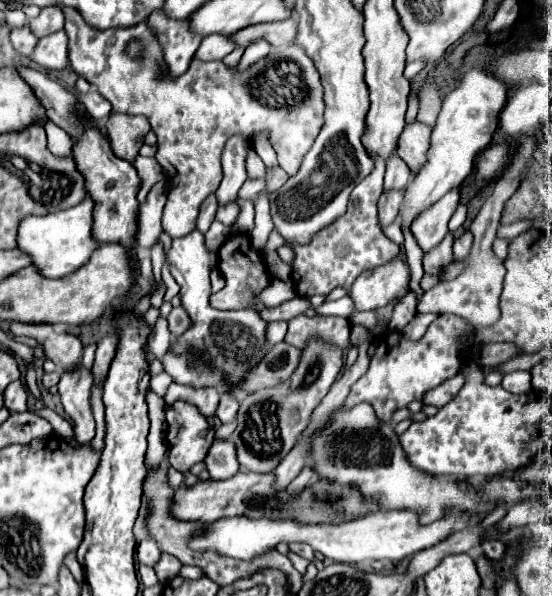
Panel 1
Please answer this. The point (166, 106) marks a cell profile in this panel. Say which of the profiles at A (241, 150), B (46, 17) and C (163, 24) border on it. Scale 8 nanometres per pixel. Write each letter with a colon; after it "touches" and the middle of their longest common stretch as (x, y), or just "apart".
A: touches (221, 155)
B: touches (63, 15)
C: touches (162, 54)

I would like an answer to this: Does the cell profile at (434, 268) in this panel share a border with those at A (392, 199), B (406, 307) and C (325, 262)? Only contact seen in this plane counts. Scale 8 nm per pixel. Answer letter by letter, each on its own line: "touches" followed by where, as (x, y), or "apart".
A: apart
B: apart
C: apart

